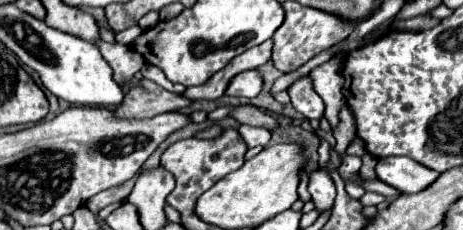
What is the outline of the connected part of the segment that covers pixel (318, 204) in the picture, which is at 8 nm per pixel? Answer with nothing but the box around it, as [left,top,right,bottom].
[308,170,336,214]

